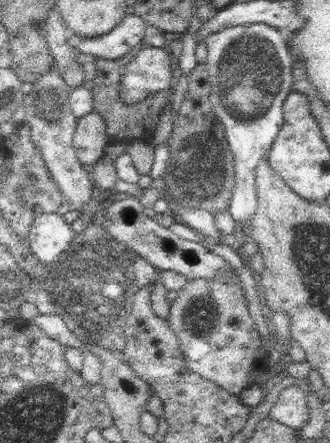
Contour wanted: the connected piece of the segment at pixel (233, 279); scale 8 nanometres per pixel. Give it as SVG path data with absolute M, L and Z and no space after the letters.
M122 196L122 198L114 200L114 204L110 204L106 210L102 210L102 214L98 218L100 218L100 224L104 226L106 234L112 240L116 240L122 246L122 250L146 260L158 272L170 270L170 272L186 276L188 280L204 278L208 282L222 282L222 284L236 284L238 282L238 276L234 274L232 264L228 264L220 256L212 254L206 244L178 240L178 236L172 234L170 228L162 228L154 220L146 218L142 210L144 208L140 206L140 198Z

